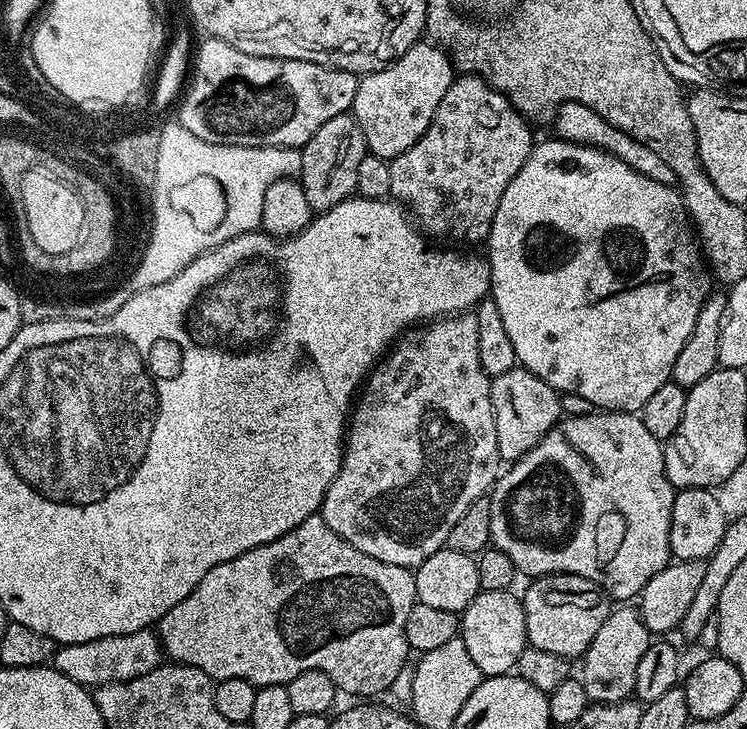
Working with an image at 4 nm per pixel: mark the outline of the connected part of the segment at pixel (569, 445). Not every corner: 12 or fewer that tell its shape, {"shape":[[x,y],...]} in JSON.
{"shape":[[639,415],[561,419],[490,489],[517,573],[616,602],[673,559]]}

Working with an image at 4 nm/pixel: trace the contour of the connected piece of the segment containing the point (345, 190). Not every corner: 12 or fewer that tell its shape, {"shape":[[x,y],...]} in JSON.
{"shape":[[349,113],[300,149],[300,185],[313,213],[356,192],[369,155]]}

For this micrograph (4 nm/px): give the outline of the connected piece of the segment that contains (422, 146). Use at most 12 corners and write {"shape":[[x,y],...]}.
{"shape":[[457,75],[387,165],[429,237],[487,241],[533,125]]}

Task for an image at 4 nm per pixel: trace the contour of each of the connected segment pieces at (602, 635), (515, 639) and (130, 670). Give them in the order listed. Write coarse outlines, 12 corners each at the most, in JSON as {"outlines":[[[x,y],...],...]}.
{"outlines":[[[616,606],[582,657],[592,704],[635,693],[654,636],[632,606]],[[480,591],[460,616],[481,677],[529,647],[519,595]],[[152,628],[62,644],[51,667],[85,686],[162,663]]]}

